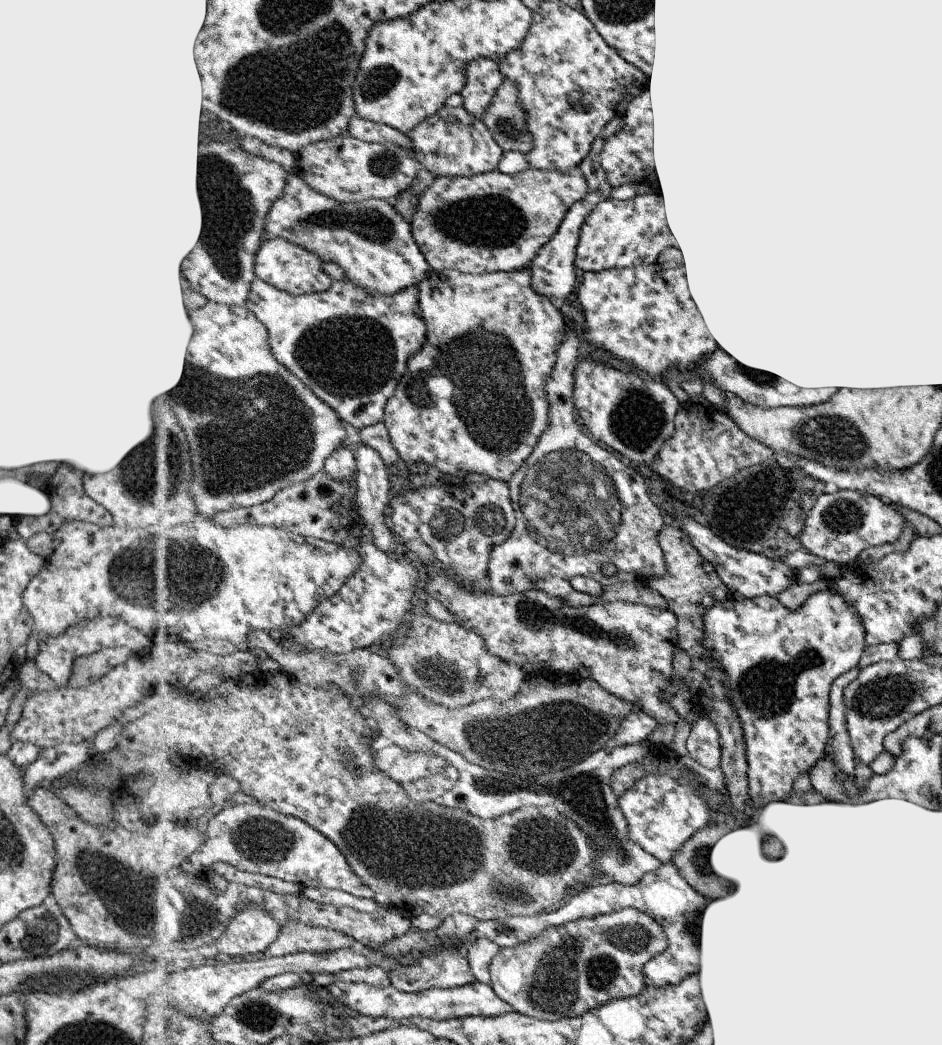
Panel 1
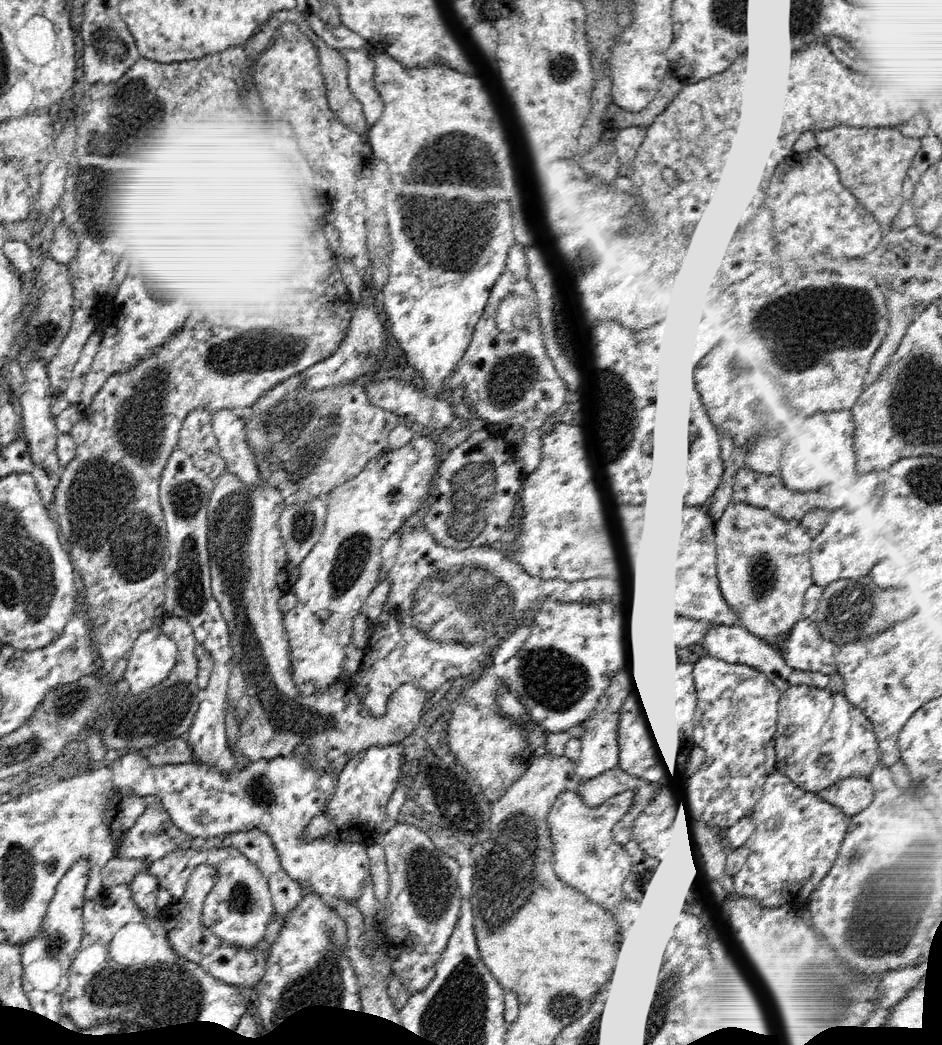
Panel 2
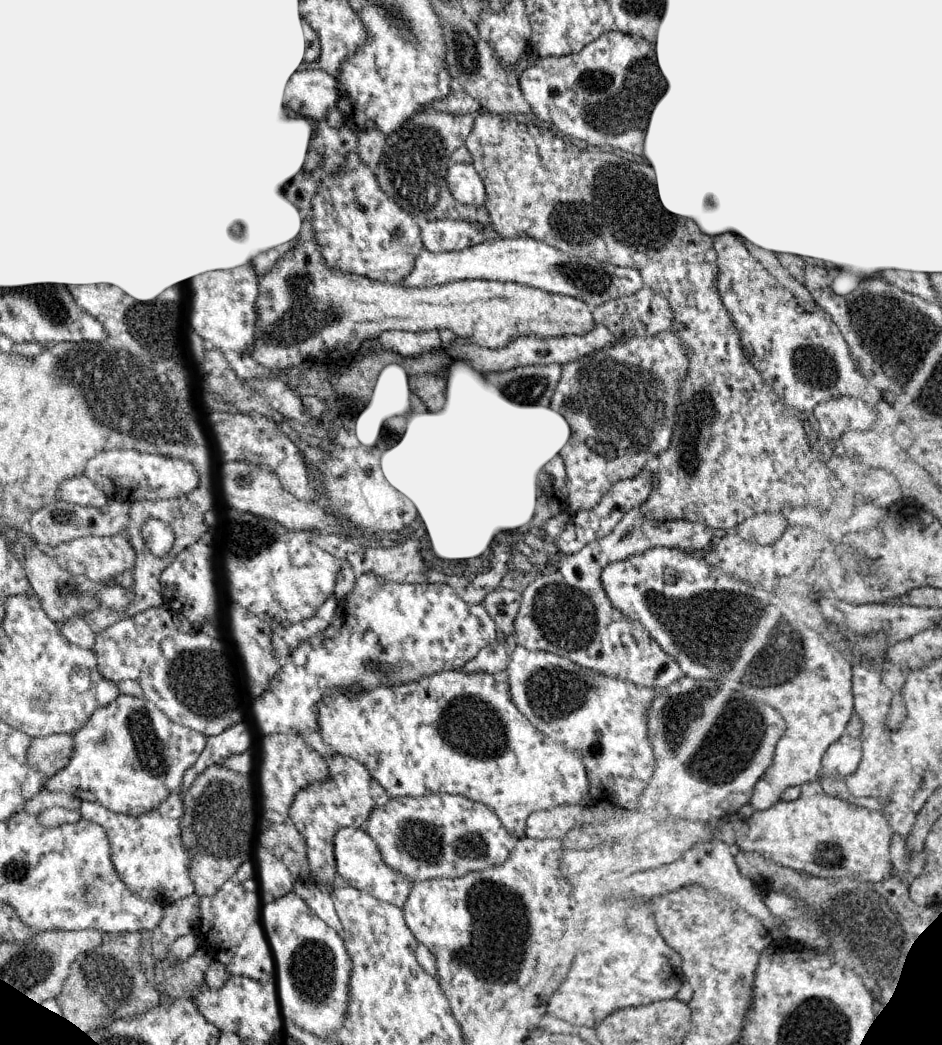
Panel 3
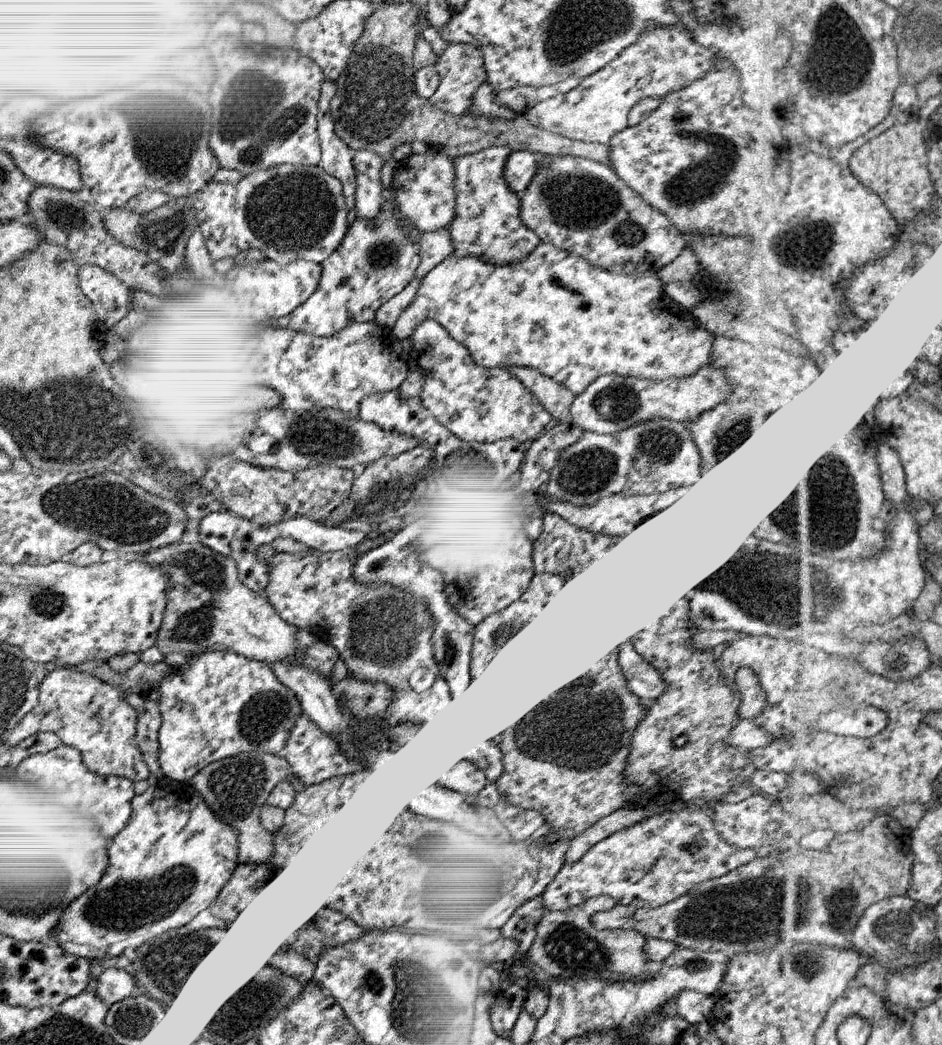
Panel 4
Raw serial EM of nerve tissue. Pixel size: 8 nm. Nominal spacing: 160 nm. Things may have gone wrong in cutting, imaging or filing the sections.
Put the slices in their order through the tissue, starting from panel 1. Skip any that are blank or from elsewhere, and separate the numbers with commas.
1, 2, 3, 4

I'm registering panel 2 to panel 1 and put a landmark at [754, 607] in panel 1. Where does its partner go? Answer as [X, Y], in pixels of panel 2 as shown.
[336, 780]

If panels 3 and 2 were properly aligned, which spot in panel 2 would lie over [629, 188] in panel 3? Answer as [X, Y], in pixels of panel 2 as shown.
[87, 509]

